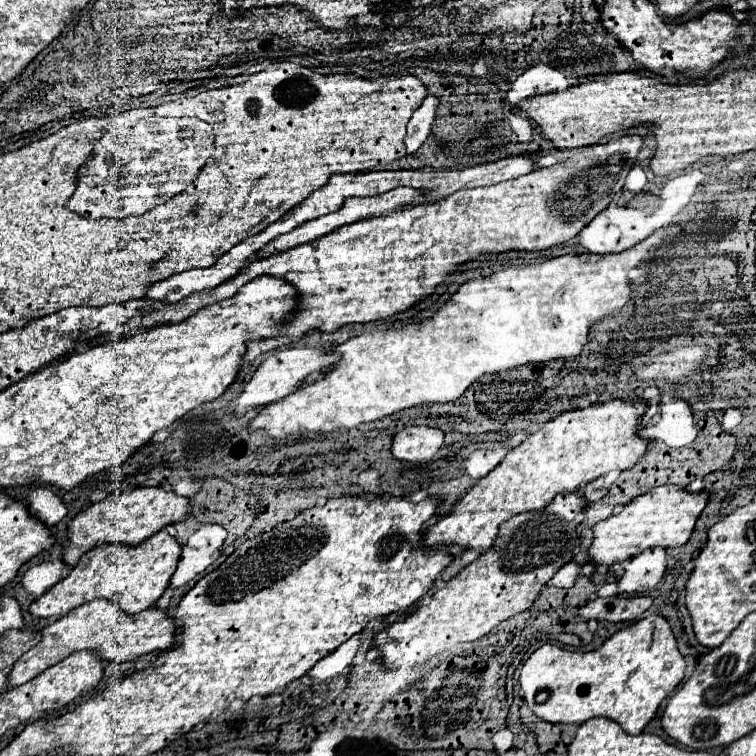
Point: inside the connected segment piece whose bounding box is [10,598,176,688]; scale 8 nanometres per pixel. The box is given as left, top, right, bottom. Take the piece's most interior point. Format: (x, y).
(100, 625)

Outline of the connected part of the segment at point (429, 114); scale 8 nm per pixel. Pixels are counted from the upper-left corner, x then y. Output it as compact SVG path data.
M428 94L428 96L424 98L424 104L412 114L412 118L410 118L410 122L408 122L408 134L406 134L406 138L404 138L406 154L416 154L418 148L428 140L438 104L440 104L440 100L438 100L436 96L430 96L430 94Z

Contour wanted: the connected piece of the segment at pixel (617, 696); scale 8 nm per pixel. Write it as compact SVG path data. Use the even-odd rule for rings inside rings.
M650 614L636 624L610 636L600 648L592 652L570 652L554 644L540 646L524 664L520 672L520 686L530 710L552 724L582 724L590 718L604 716L616 720L626 734L640 734L644 726L654 718L660 702L682 682L686 662L676 648L676 638L666 618Z

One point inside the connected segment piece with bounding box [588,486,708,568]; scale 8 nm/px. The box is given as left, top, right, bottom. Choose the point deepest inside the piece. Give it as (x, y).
(665, 517)

